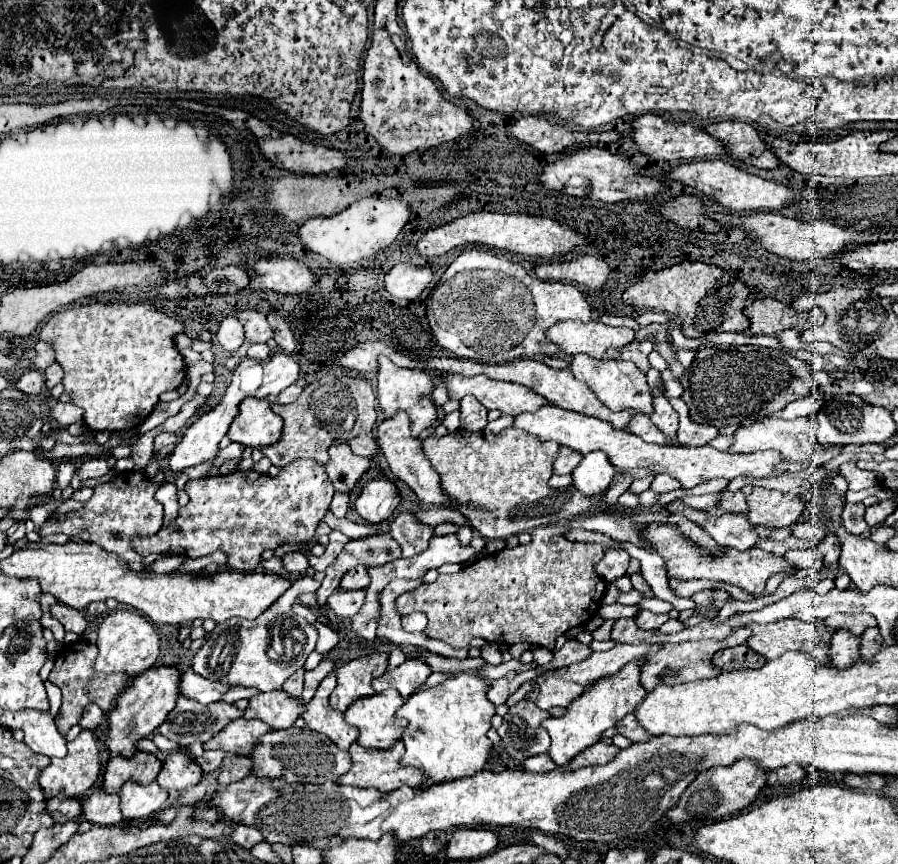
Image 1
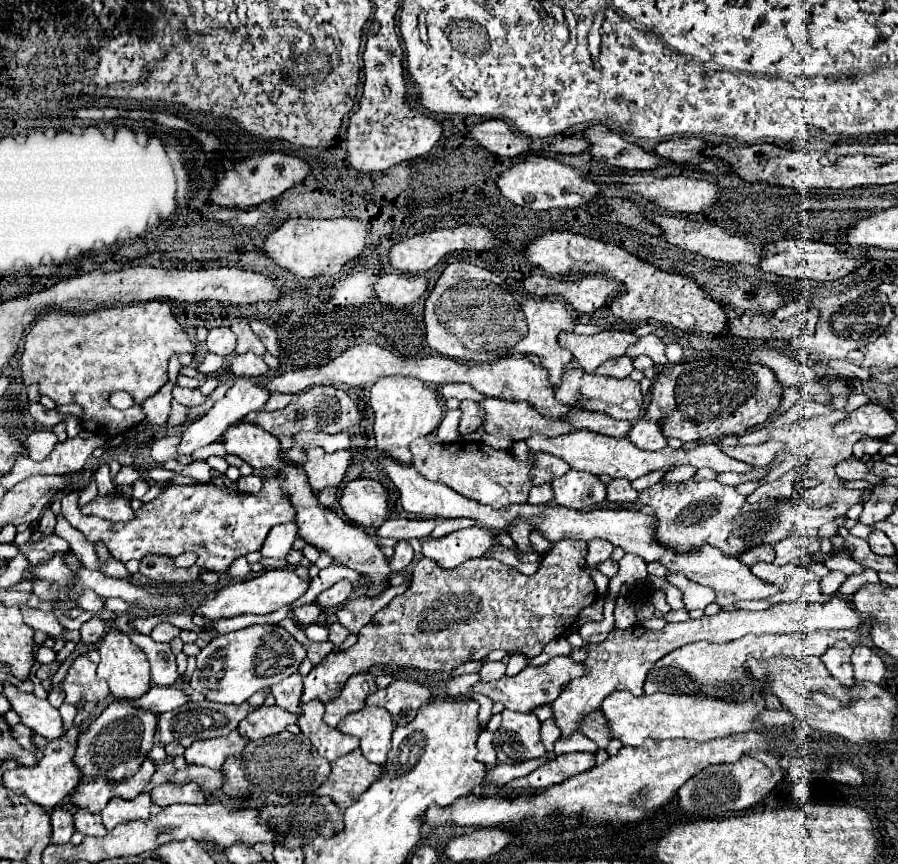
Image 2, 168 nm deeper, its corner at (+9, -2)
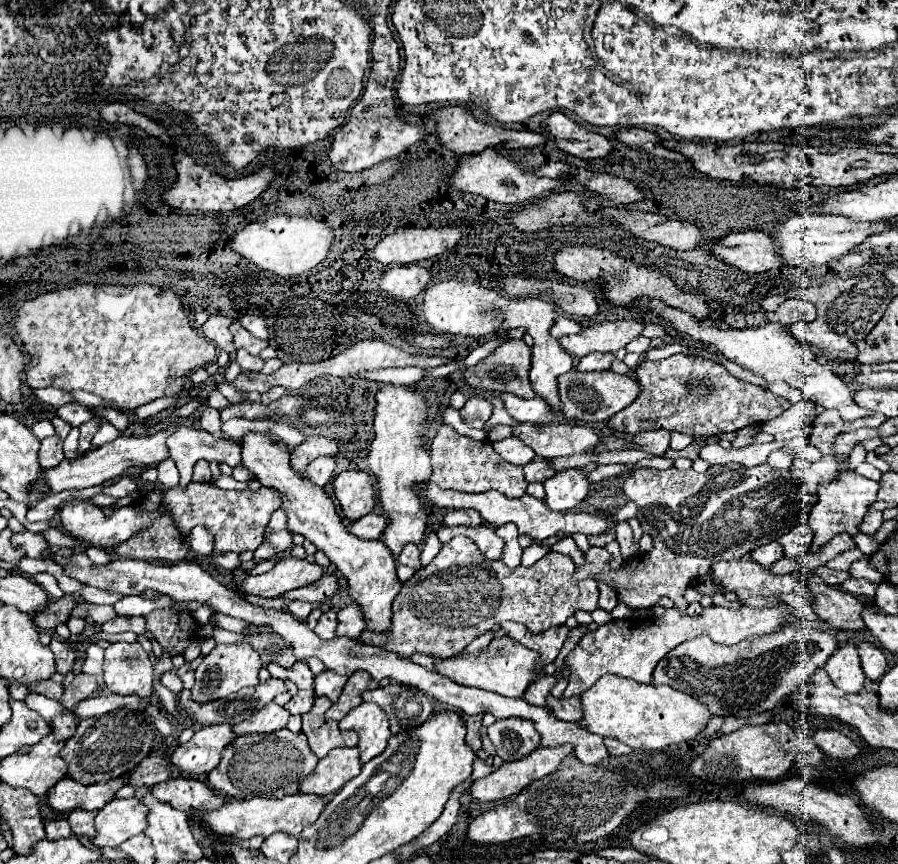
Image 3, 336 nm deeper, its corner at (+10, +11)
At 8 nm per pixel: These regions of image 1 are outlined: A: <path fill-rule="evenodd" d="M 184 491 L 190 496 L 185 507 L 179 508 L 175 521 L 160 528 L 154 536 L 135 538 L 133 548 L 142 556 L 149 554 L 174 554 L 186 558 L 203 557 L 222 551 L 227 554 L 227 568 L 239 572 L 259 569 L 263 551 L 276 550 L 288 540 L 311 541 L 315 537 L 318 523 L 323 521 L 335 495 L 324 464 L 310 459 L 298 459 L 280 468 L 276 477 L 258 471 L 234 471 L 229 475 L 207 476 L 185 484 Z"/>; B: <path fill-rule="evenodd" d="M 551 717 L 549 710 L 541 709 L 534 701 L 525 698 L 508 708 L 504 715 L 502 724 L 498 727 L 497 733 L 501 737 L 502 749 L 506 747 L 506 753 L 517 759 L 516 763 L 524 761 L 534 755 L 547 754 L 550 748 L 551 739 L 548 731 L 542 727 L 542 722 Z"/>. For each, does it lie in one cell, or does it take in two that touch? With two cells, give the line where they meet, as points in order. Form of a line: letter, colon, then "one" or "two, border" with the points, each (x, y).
A: one
B: one

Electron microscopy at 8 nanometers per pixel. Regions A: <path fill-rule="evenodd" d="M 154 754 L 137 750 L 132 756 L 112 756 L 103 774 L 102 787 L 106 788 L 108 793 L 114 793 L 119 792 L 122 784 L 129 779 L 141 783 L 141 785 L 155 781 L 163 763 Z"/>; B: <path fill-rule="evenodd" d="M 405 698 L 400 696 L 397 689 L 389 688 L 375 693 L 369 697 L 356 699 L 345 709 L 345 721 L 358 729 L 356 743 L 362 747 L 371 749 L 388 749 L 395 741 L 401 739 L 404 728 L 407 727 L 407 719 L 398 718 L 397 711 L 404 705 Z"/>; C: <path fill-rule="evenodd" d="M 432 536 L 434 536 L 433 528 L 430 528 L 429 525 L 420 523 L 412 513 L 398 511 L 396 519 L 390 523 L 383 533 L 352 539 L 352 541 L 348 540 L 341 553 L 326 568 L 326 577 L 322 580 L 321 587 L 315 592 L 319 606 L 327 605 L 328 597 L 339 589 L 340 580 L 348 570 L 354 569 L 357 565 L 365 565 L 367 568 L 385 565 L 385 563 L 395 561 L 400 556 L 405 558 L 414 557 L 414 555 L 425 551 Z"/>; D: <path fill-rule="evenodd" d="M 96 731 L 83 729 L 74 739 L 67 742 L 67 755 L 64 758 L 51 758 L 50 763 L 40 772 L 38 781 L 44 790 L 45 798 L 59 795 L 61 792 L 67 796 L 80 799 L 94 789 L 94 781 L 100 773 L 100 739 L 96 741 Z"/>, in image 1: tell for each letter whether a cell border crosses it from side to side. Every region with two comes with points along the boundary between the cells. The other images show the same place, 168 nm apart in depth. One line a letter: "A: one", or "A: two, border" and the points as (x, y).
A: one
B: one
C: two, border (387, 529), (388, 533), (400, 547), (401, 555)
D: one

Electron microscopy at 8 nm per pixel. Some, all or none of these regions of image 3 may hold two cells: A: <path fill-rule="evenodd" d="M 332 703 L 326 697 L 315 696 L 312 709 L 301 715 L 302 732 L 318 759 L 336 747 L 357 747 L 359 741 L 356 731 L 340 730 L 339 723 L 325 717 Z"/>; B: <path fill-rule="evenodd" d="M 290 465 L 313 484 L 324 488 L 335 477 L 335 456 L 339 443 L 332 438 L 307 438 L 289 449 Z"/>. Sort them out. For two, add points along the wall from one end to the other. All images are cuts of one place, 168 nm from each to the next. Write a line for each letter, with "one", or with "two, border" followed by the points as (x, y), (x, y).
A: one
B: two, border (334, 457), (316, 457), (307, 466), (304, 473)

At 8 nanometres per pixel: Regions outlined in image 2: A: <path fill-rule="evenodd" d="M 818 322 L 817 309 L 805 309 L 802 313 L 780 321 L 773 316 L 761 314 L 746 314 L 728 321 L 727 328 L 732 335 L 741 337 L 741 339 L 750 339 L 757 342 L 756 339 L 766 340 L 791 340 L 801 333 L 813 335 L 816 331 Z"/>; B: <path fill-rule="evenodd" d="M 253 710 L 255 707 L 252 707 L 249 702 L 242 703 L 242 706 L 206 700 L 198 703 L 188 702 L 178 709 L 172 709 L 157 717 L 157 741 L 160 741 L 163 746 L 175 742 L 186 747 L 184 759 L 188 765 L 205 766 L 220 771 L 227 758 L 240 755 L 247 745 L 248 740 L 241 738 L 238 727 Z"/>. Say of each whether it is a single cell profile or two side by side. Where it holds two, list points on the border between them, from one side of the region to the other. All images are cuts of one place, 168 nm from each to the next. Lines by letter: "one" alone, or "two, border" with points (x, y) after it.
A: one
B: two, border (237, 730), (211, 739), (197, 739), (186, 747)

